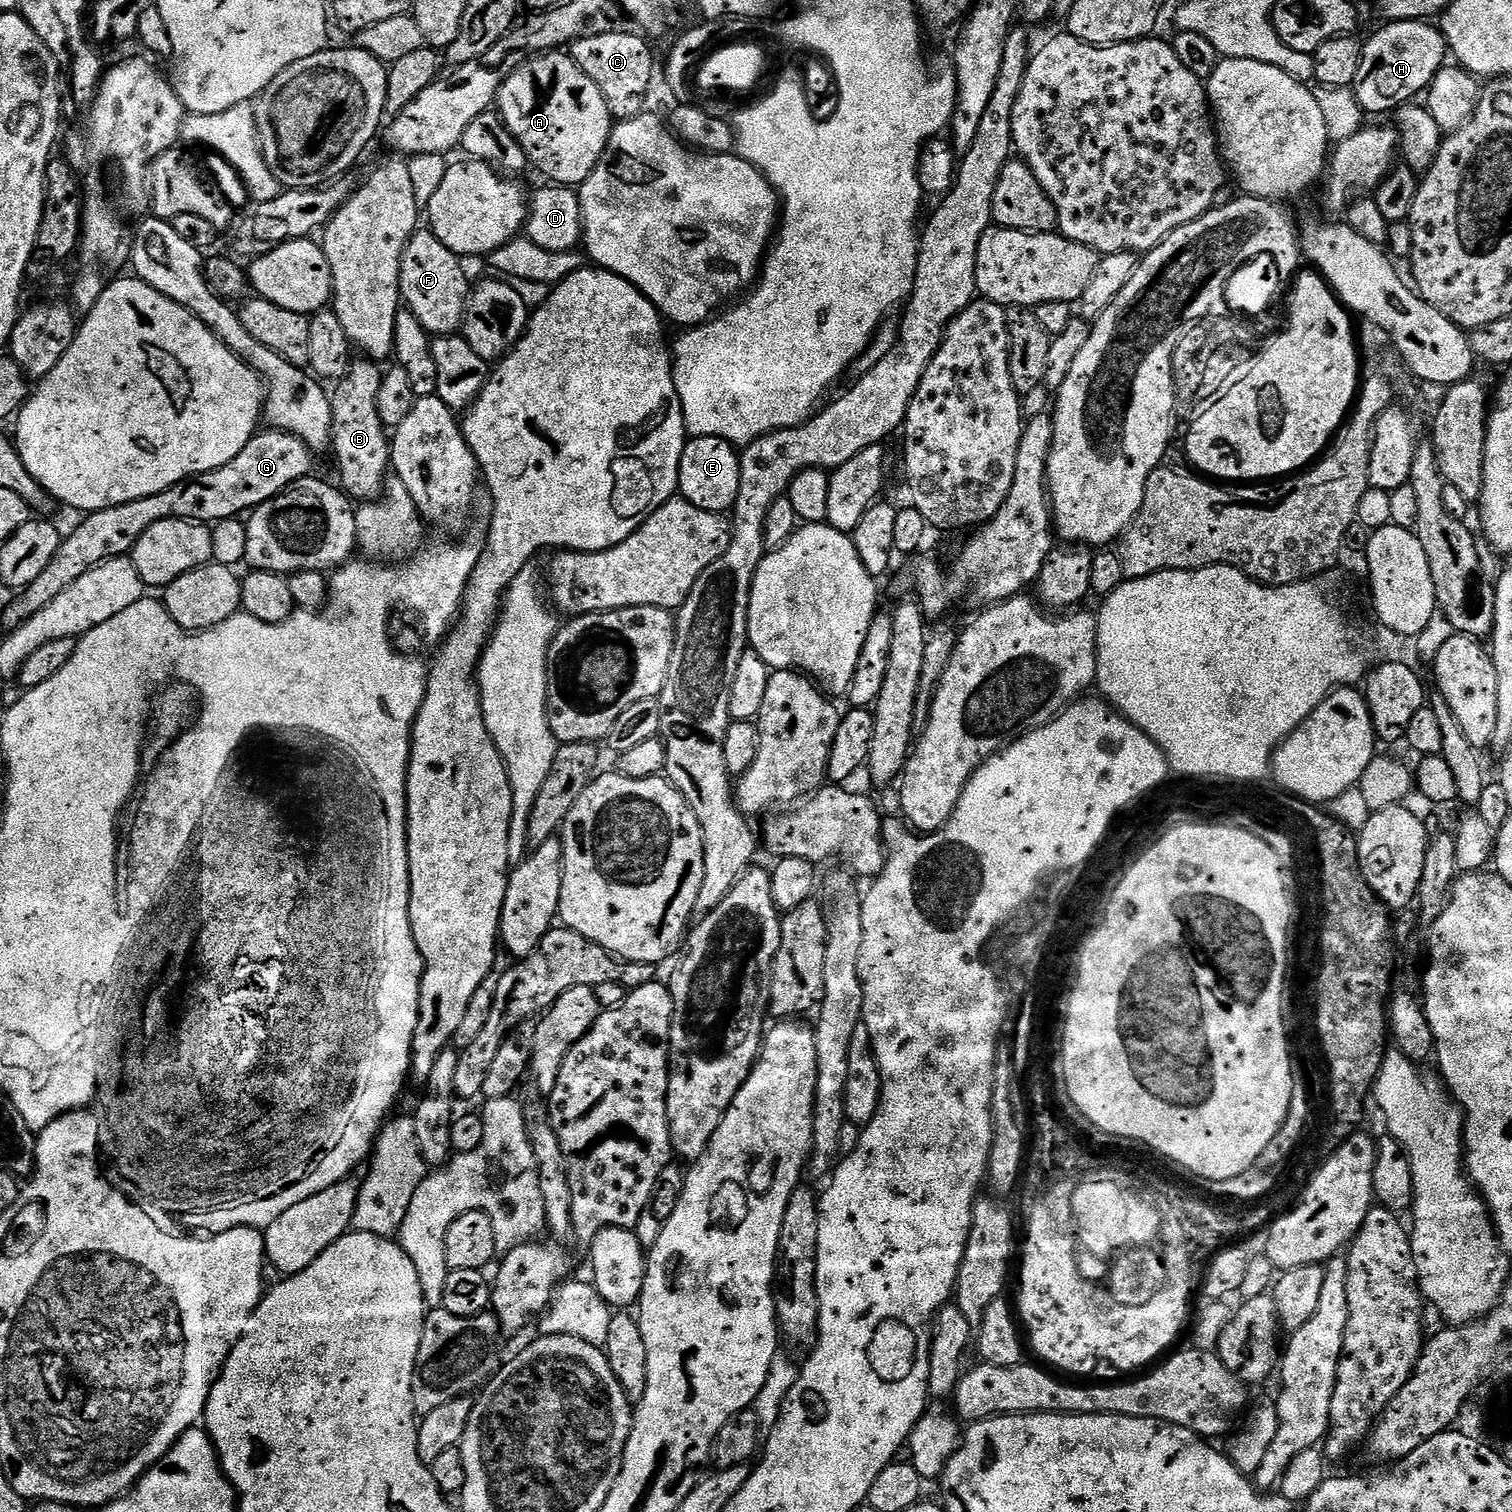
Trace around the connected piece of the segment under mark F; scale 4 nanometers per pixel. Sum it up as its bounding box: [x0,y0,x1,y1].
[400,230,470,337]

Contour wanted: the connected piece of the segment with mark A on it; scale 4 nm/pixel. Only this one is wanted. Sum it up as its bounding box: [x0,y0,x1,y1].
[494,50,614,186]

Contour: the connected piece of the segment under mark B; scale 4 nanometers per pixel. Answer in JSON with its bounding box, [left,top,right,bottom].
[330,358,392,502]

